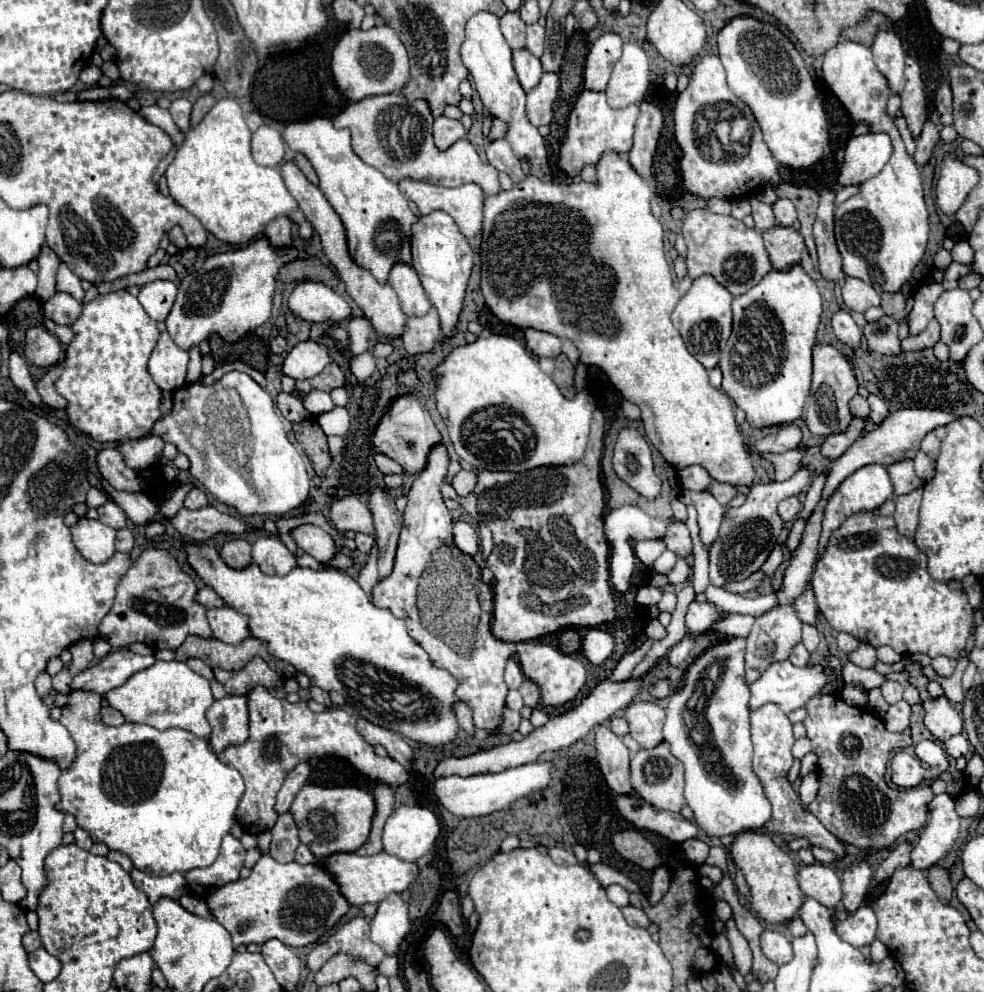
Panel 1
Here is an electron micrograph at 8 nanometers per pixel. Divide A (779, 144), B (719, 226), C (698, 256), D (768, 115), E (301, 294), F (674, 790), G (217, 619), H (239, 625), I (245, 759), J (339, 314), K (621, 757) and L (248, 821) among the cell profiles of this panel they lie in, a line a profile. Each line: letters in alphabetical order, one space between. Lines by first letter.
A D
B C
E J
F
G H
I L
K

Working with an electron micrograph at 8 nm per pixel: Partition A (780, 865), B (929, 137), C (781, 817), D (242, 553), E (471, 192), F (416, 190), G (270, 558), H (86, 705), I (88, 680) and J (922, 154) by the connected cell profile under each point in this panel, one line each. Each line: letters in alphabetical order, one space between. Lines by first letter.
A
B J
C
D
E F
G
H
I

